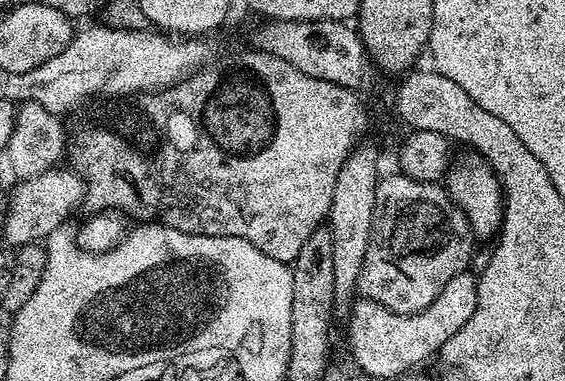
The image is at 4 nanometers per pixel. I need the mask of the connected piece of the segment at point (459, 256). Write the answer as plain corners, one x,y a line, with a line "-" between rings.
403,175
395,176
381,176
376,182
370,243
366,247
358,289
367,300
378,303
398,315
410,315
430,307
442,287
446,287
446,283
450,283
454,275
469,268
474,257
474,236
463,211
457,204
453,204
439,184
415,181

